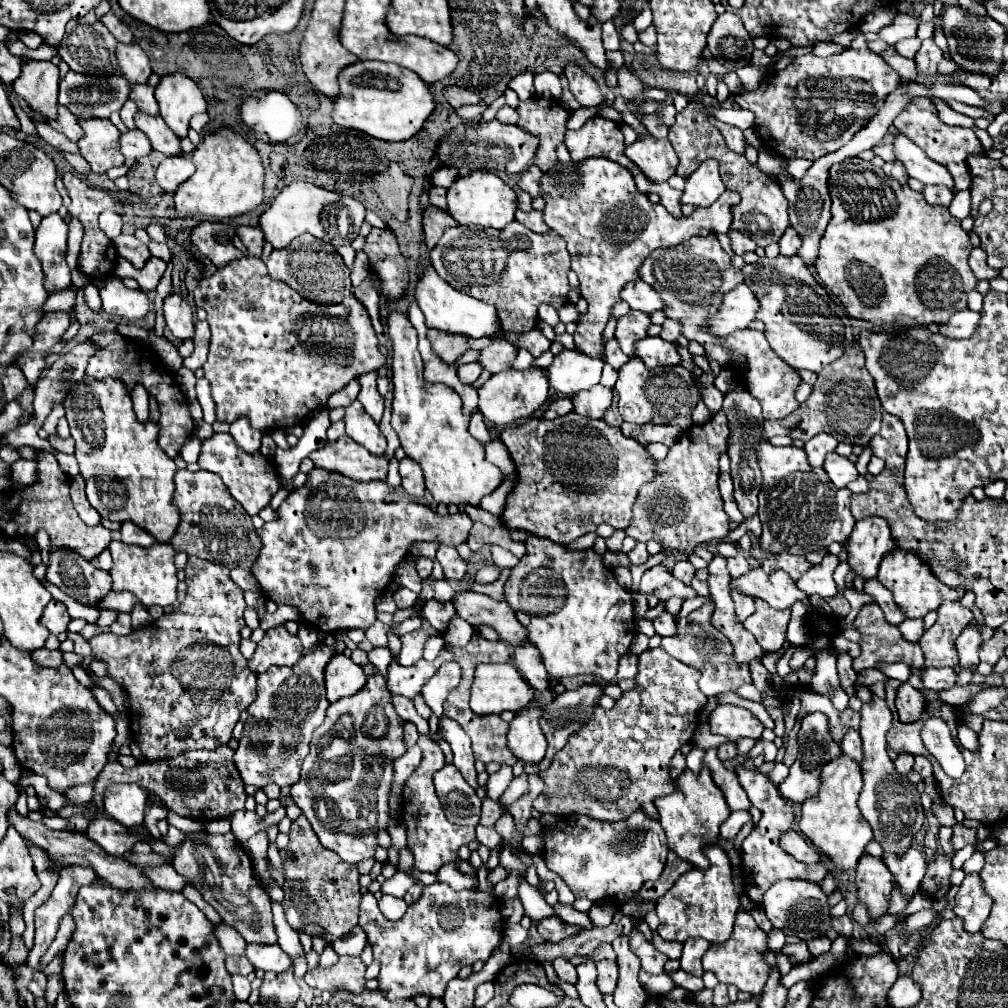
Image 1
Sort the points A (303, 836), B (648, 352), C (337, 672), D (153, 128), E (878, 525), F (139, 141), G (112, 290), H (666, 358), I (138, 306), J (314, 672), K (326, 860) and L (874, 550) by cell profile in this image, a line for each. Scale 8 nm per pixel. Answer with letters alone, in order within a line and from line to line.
A K
B H
C
D
E L
F
G I
J

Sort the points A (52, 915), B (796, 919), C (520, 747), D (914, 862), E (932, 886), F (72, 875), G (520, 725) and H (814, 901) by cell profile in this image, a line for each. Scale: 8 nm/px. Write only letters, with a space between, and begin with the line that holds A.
A F
B H
C G
D
E

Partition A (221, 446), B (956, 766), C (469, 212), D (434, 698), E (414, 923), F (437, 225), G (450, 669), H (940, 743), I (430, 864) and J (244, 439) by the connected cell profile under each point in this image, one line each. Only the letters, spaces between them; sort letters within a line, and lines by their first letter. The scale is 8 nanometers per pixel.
A
B H
C
D G
E
F
I
J

